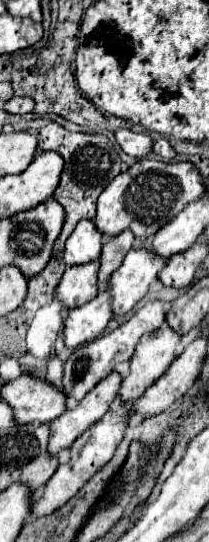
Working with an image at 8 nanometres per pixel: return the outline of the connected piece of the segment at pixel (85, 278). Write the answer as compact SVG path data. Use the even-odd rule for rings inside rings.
M99 260L83 266L69 266L57 286L57 298L63 302L63 306L75 308L95 298L99 294L97 272L99 272Z

